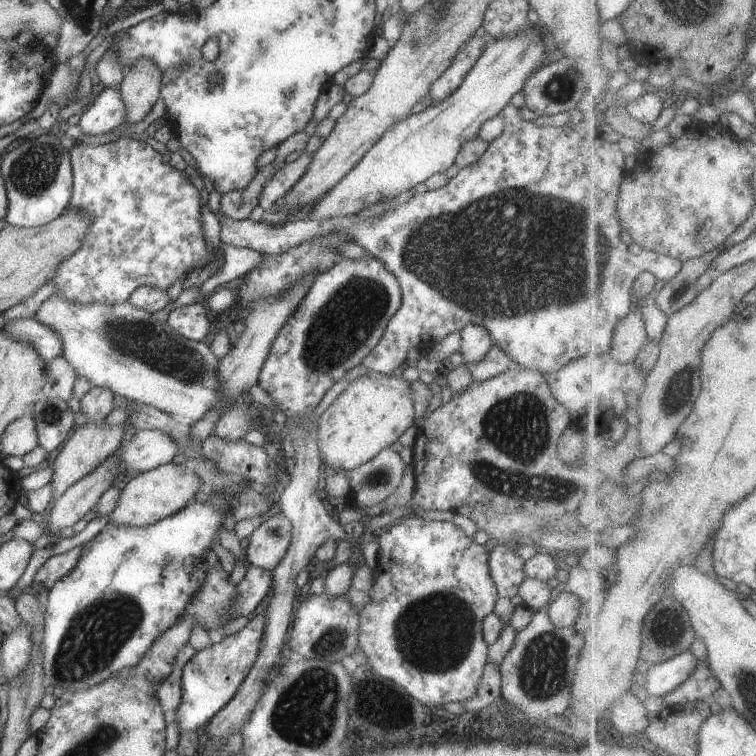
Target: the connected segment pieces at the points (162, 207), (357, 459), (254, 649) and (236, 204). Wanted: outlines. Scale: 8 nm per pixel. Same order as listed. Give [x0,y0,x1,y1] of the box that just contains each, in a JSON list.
[[46,137,212,306],[318,372,415,471],[174,614,266,737],[221,164,276,220]]

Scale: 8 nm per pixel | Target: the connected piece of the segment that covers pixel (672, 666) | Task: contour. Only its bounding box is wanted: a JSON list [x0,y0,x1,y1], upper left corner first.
[639,651,699,697]

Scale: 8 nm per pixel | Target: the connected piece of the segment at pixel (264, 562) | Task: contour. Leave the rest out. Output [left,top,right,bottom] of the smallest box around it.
[246,509,292,571]

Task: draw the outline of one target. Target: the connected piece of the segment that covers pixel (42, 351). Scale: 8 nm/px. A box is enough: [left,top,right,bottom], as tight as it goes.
[2,318,62,363]

